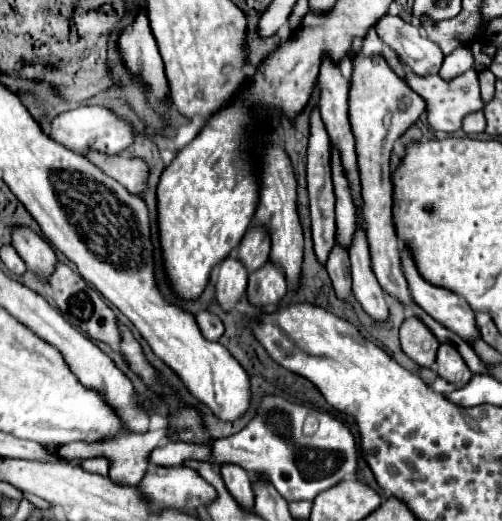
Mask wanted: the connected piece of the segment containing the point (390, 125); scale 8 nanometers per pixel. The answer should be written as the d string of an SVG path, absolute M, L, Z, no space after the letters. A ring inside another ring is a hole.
M357 51L357 53L353 53L351 61L353 61L353 73L351 73L351 87L349 87L349 123L351 123L351 131L355 135L355 151L357 151L357 161L359 161L359 175L361 175L361 189L363 189L363 221L365 221L365 229L367 229L367 243L371 245L371 269L373 269L381 289L387 295L401 301L401 305L411 307L413 315L419 317L431 329L431 333L437 337L439 343L455 345L457 351L461 353L461 357L465 359L467 367L473 373L481 373L485 369L485 365L479 361L473 347L469 343L465 343L463 339L459 339L449 329L445 329L443 325L439 325L433 317L423 313L423 309L419 309L419 305L415 305L411 301L411 297L409 297L411 291L409 291L407 279L403 277L403 269L401 269L403 267L401 251L399 251L401 243L395 235L393 217L391 217L393 187L391 187L389 157L393 153L393 143L397 141L397 137L401 137L405 133L405 129L409 129L419 119L419 115L425 111L425 101L391 71L391 67L383 59L383 55L379 55L379 53L365 55L363 51Z

